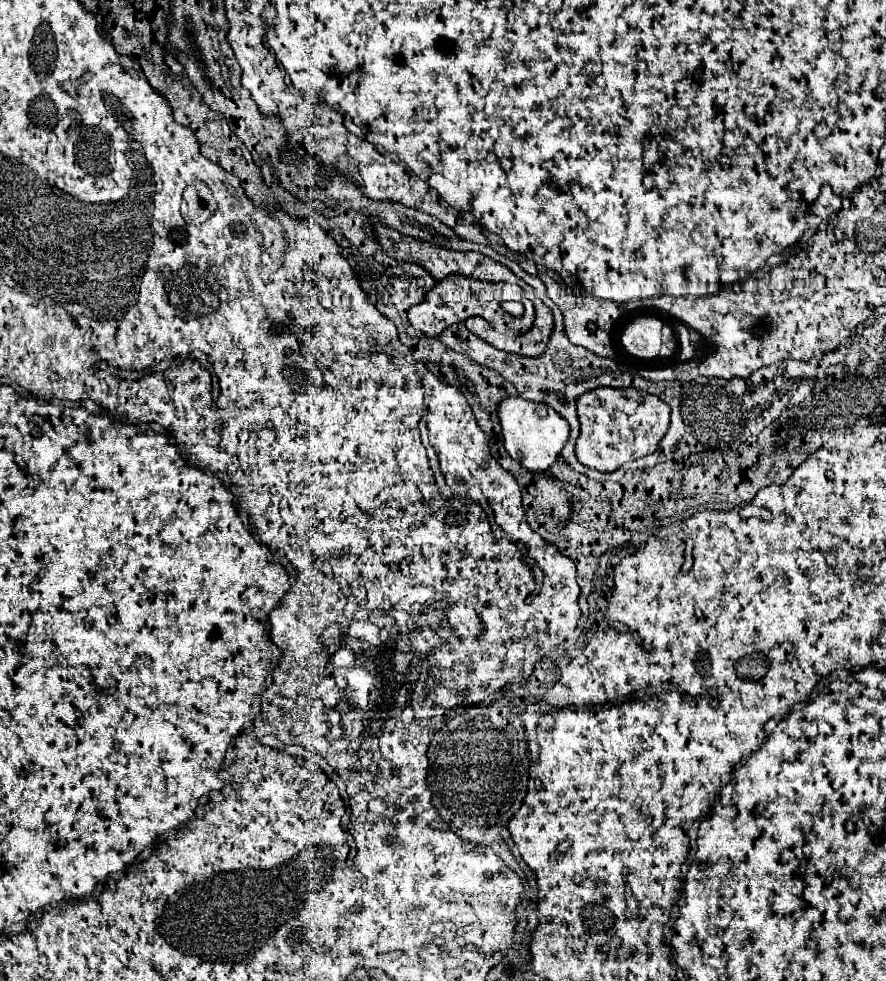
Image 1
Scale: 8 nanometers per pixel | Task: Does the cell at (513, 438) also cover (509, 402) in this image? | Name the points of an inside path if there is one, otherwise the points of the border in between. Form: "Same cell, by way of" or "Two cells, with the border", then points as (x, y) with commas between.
Same cell, by way of (511, 421)

